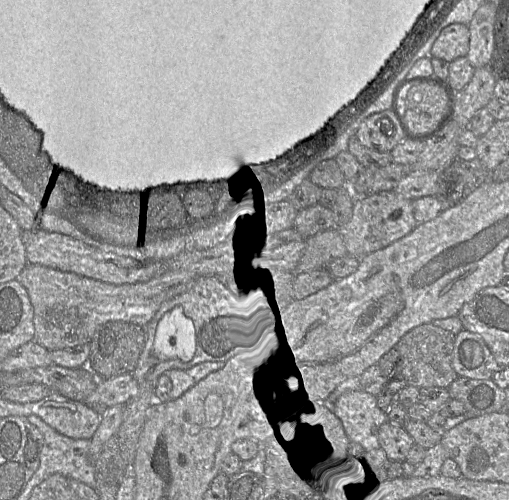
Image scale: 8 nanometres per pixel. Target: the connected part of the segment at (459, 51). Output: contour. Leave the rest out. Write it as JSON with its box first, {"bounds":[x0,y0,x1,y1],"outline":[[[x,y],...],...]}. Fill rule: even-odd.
{"bounds":[431,23,470,63],"outline":[[[454,23],[444,28],[431,49],[431,56],[447,63],[467,57],[470,46],[468,25]]]}

